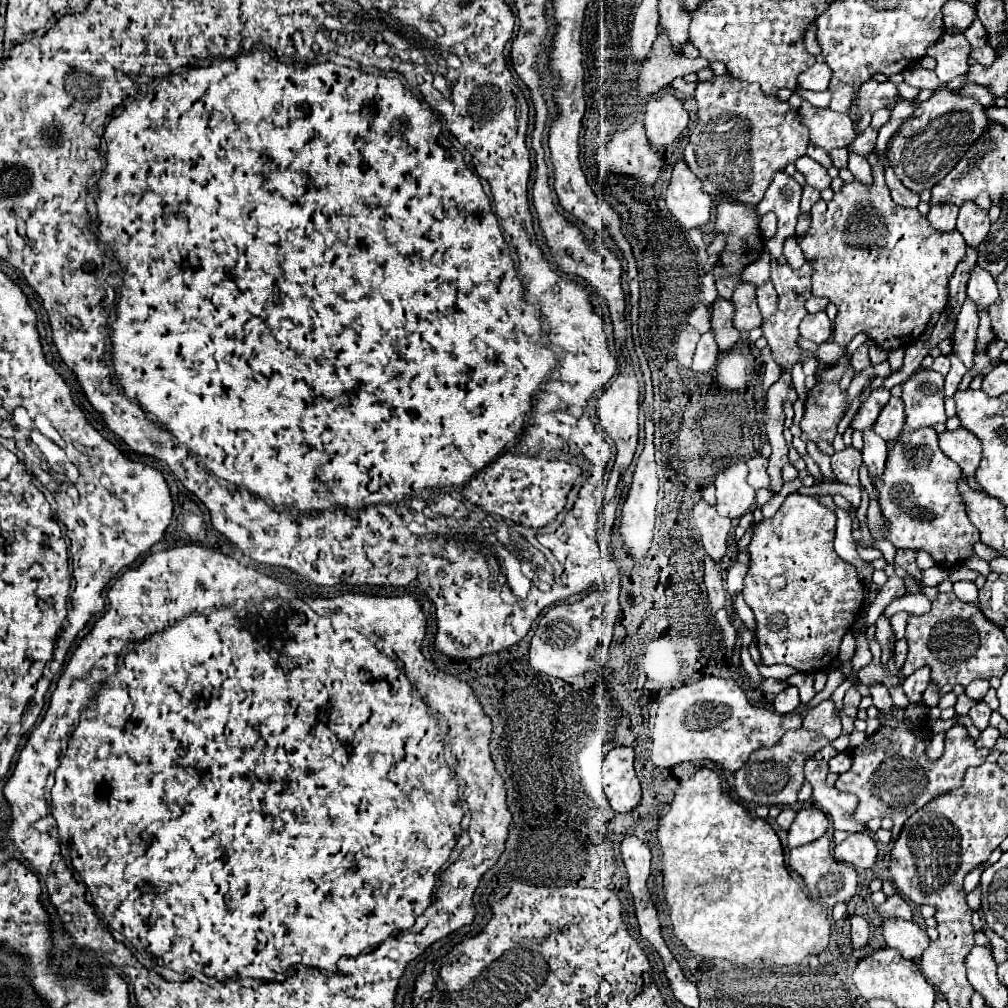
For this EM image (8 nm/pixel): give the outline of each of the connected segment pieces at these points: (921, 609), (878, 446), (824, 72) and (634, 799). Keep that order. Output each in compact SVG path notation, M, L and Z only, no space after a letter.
M906 594L895 598L884 610L887 619L900 611L922 615L931 609L931 601L923 594Z
M865 430L863 432L863 464L869 470L869 478L875 480L883 474L885 468L885 460L887 460L887 442L883 442L873 430Z
M815 62L811 68L799 74L799 88L827 90L829 82L831 82L831 70L827 68L827 62Z
M615 746L603 760L603 788L615 812L629 812L641 800L639 780L633 770L633 748Z

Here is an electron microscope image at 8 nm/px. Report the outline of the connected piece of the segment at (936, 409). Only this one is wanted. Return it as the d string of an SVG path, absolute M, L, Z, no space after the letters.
M919 368L903 384L905 402L905 424L907 428L933 426L937 422L947 422L943 404L943 376L931 368Z

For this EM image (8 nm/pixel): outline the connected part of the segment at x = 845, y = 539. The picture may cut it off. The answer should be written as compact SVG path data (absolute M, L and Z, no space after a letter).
M819 496L819 502L831 510L835 510L837 516L837 532L835 532L835 552L849 564L853 564L859 570L859 578L865 586L871 584L871 572L873 568L857 554L855 540L851 536L851 514L847 514L843 508L837 508L831 500L831 496Z

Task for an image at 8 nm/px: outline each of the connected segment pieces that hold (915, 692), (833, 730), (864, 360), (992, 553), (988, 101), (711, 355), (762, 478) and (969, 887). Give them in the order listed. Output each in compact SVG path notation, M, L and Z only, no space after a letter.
M917 668L911 676L905 678L903 690L909 696L909 702L919 702L921 700L921 694L923 694L923 690L927 688L927 684L931 680L929 672L931 672L929 668Z
M823 700L819 706L811 708L803 718L803 728L813 730L827 740L833 740L841 734L841 718L833 706L833 700Z
M863 344L863 346L859 346L859 348L853 352L853 356L851 356L851 364L853 364L855 372L865 370L865 368L869 368L869 366L871 366L869 356L867 356L867 346L865 346L865 344Z
M979 542L977 546L974 546L974 552L979 556L979 558L983 558L983 560L993 560L995 556L1003 556L999 550L995 550L995 548L991 548L991 546L987 546L987 544L983 544L983 542Z
M969 84L969 86L965 88L965 92L967 92L967 96L975 98L981 106L993 106L993 104L995 104L995 102L993 102L991 92L989 92L985 86L979 86L979 84Z
M711 330L701 334L701 340L699 340L695 356L693 356L691 370L695 370L695 372L711 370L715 366L717 354L719 354L719 350L717 350L717 344L715 344L715 334Z
M753 456L747 460L747 466L749 466L749 484L755 486L757 490L767 488L771 482L771 478L767 474L767 458Z
M981 864L975 867L969 874L966 875L963 883L963 889L966 894L972 892L977 887L980 881L981 873L985 867L986 864Z

